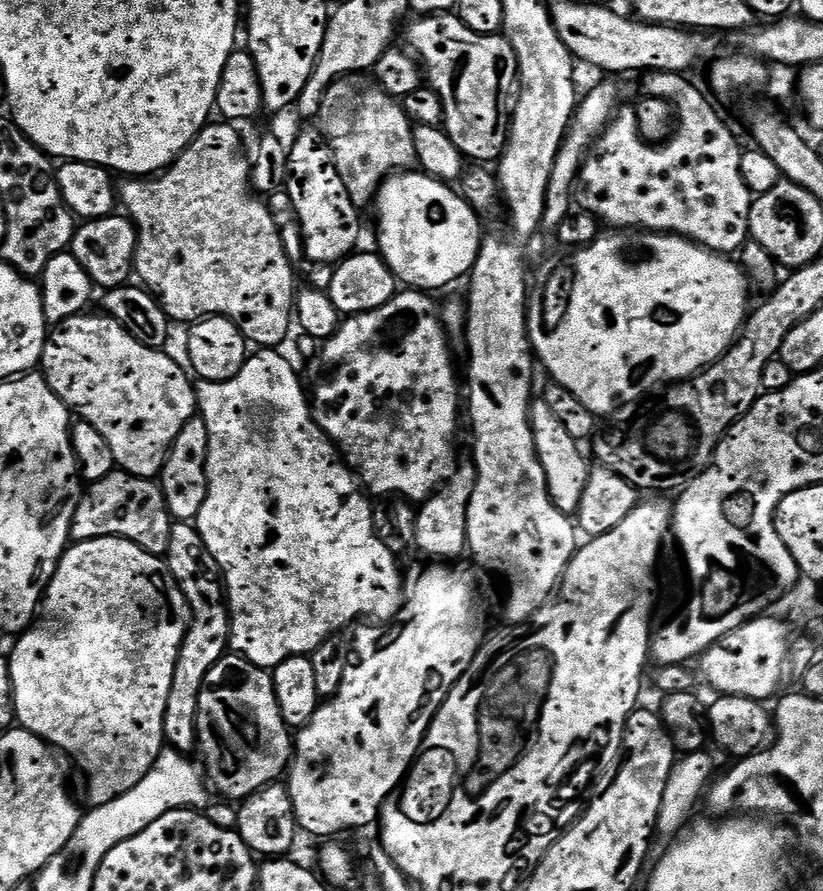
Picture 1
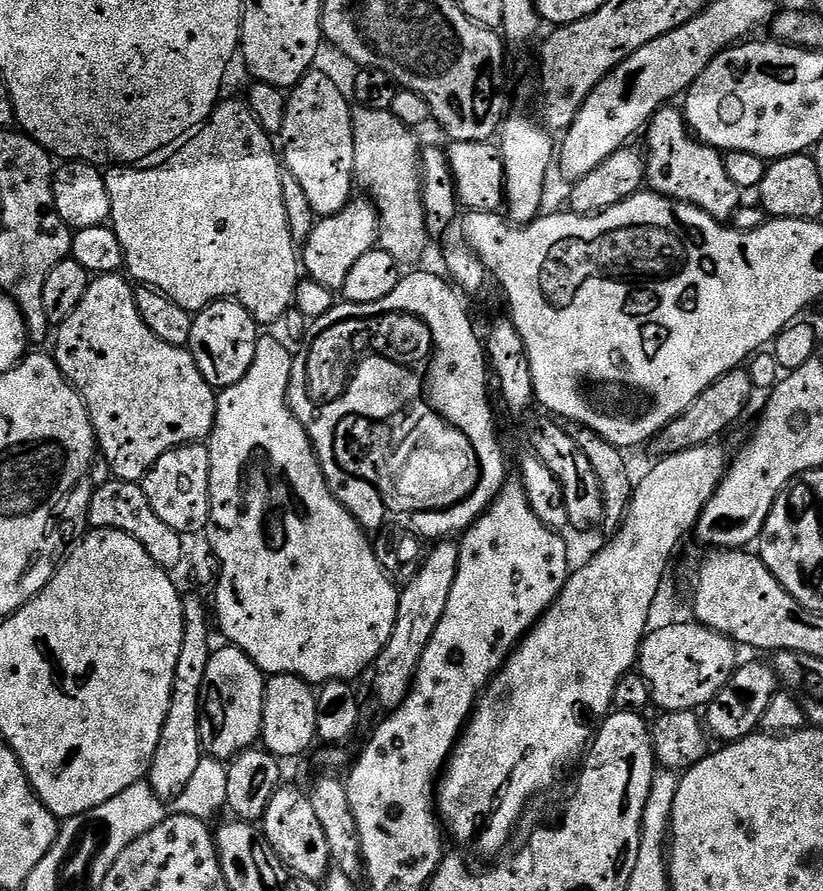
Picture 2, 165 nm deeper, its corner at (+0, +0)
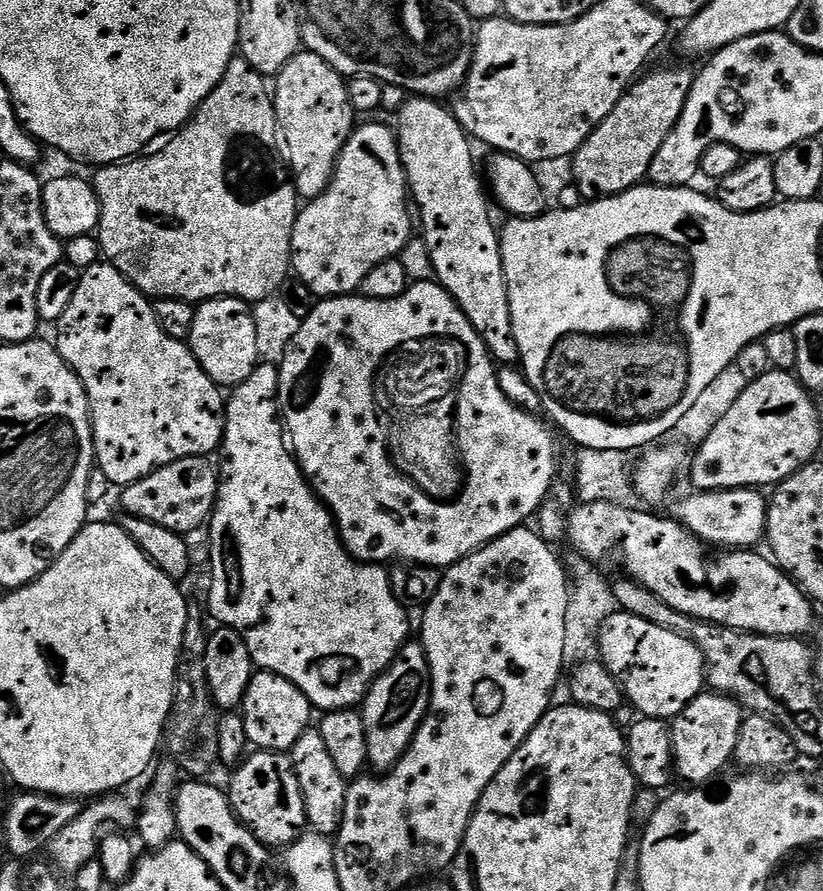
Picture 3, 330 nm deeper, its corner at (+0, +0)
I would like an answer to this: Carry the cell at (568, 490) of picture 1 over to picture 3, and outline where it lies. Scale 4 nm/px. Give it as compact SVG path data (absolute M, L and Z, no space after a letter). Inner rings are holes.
M413 95L405 99L404 106L398 113L400 125L395 125L394 131L408 179L410 200L418 213L419 231L420 228L424 231L422 239L430 254L430 262L434 262L435 279L458 302L458 306L488 348L493 361L512 366L519 361L520 351L510 318L510 293L500 253L500 232L492 225L492 216L488 213L489 197L486 195L481 173L480 176L476 173L476 164L472 161L473 141L464 127L456 121L455 111L451 107L443 108L440 104L443 103L439 99Z

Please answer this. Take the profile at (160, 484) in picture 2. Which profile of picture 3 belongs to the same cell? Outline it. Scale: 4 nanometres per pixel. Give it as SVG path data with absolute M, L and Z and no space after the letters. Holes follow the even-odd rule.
M187 456L157 468L146 478L127 485L124 492L124 512L143 520L166 526L166 530L185 534L209 523L216 507L218 468L207 456Z

